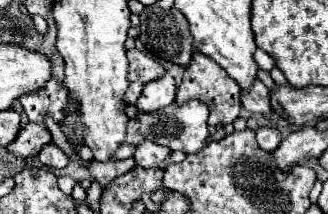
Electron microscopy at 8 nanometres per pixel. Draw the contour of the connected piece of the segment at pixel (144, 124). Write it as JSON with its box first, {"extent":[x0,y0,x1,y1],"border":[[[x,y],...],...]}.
{"extent":[123,102,209,154],"border":[[[183,102],[183,104],[169,104],[163,110],[155,112],[139,112],[133,104],[127,104],[123,108],[127,118],[139,122],[139,130],[147,140],[153,140],[159,146],[165,146],[169,150],[181,150],[185,154],[197,152],[203,148],[203,142],[207,140],[207,116],[209,108],[203,102]]]}

